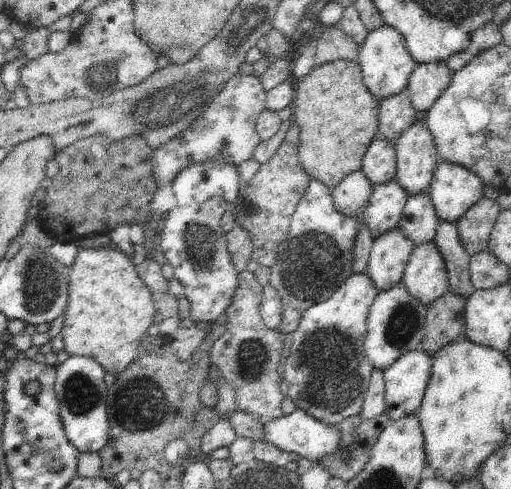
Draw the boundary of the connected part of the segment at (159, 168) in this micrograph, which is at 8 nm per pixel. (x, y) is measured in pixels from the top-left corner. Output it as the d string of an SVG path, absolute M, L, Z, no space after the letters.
M237 74L231 78L208 105L203 116L194 120L179 136L154 151L154 176L158 188L162 185L172 186L174 178L193 163L215 159L239 166L251 158L253 151L262 141L256 131L256 122L266 108L266 96L261 81L255 75Z

